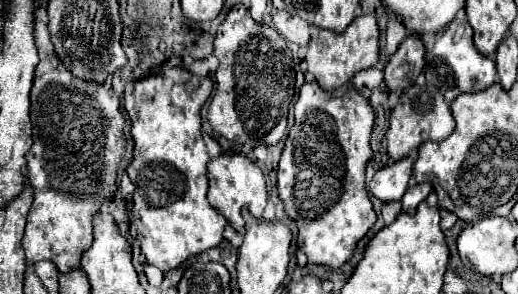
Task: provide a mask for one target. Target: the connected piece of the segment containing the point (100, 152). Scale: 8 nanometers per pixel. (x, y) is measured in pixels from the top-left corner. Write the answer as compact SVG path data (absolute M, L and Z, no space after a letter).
M35 21L35 43L39 49L39 65L35 69L35 81L31 89L31 123L33 145L27 151L29 181L35 189L35 201L27 217L23 249L27 261L53 261L61 273L71 273L81 267L81 255L93 243L93 217L103 211L105 201L113 201L117 191L117 167L127 153L125 119L119 111L119 97L113 87L99 81L85 81L75 77L63 61L57 57L47 25Z

